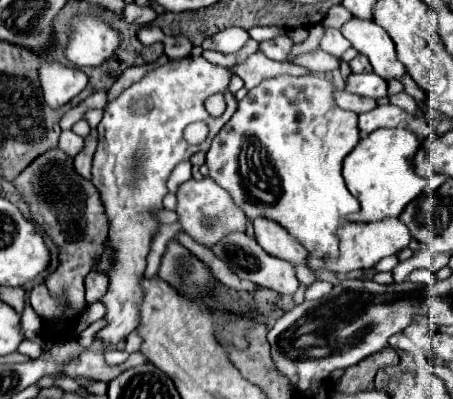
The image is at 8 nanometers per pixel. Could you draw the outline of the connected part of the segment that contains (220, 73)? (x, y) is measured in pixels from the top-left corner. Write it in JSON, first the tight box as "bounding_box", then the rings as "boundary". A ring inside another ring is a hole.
{"bounding_box":[92,56,236,344],"boundary":[[[202,56],[168,60],[104,108],[104,118],[98,124],[98,148],[92,158],[92,184],[98,188],[100,200],[106,206],[110,224],[108,246],[112,250],[110,288],[102,298],[108,308],[108,326],[96,334],[104,342],[116,344],[136,330],[140,322],[140,300],[144,298],[144,292],[140,292],[140,276],[144,276],[146,256],[160,226],[152,212],[162,208],[162,198],[168,194],[166,180],[174,166],[200,150],[206,152],[216,132],[236,110],[234,94],[226,92],[228,80],[230,72],[226,72],[226,68],[206,62]],[[216,92],[224,92],[226,100],[226,110],[218,118],[210,116],[204,108],[204,100]],[[196,120],[204,120],[210,132],[200,146],[190,146],[182,132]]]}

